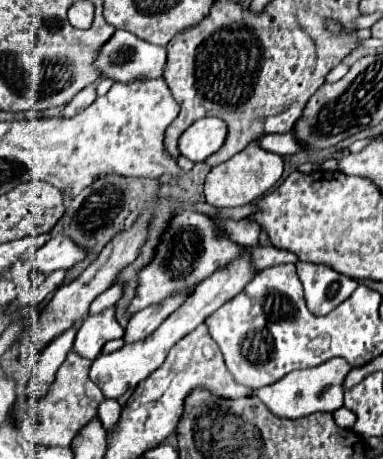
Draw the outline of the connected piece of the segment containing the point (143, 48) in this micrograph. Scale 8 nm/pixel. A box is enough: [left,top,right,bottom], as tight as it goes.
[93,30,167,82]

